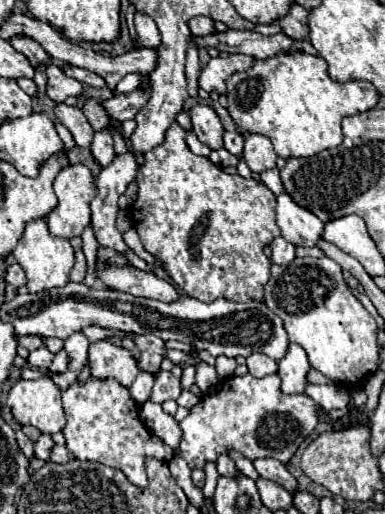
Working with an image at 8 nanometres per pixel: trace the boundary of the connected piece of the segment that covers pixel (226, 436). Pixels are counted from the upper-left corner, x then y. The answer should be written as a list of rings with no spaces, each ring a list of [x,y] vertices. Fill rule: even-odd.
[[[251,374],[233,376],[221,382],[217,392],[205,394],[191,410],[189,414],[179,422],[179,428],[183,432],[177,454],[189,464],[189,468],[203,468],[207,462],[215,462],[219,454],[229,454],[231,450],[241,452],[247,460],[257,458],[275,458],[283,464],[289,462],[289,458],[297,452],[299,444],[313,432],[317,426],[317,414],[315,414],[315,402],[307,394],[281,394],[279,390],[281,380],[277,374],[255,378]]]

